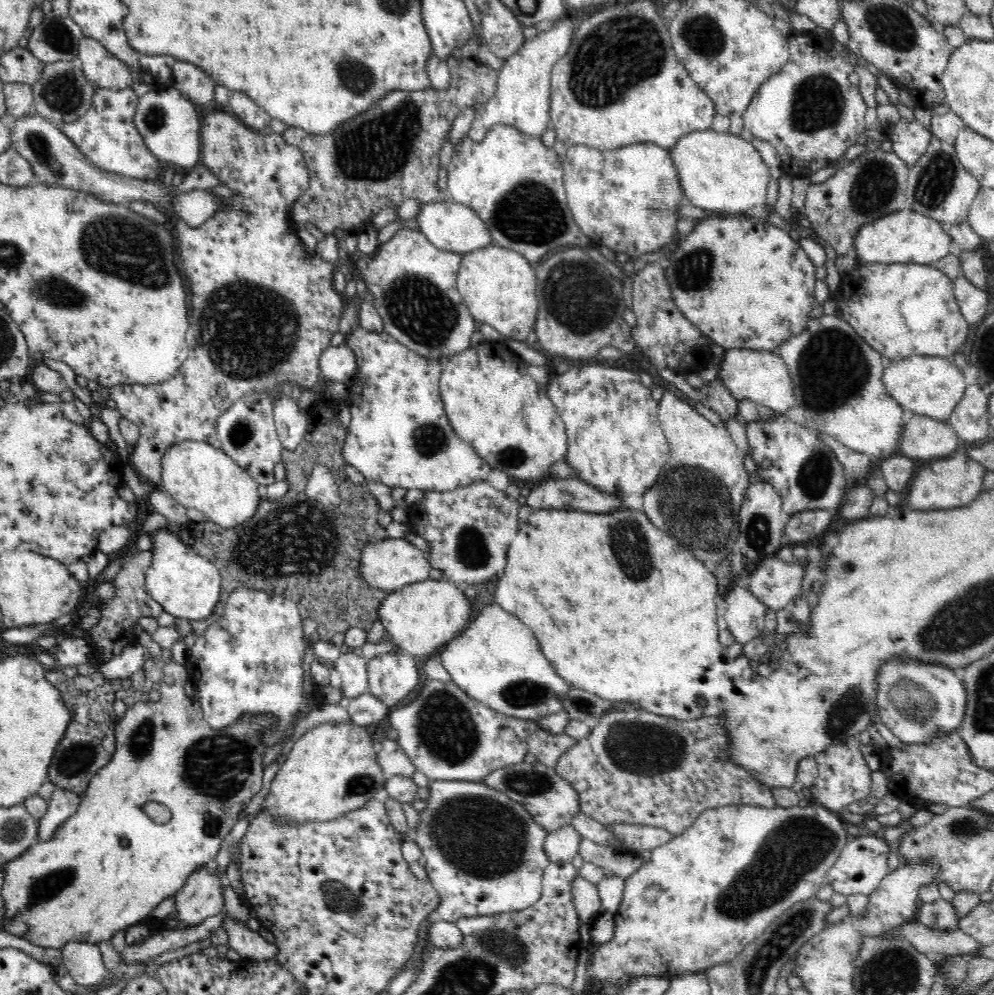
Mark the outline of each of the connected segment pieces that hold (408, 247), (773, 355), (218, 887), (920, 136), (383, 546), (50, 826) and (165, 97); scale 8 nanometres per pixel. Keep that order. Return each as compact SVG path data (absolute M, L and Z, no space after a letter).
M404 226L386 244L378 244L376 252L374 258L368 254L368 257L352 259L352 262L359 280L364 280L367 289L375 296L374 306L382 317L384 332L426 359L443 361L454 353L466 350L475 330L475 320L457 289L456 276L462 256L439 250L425 238L420 229L411 230Z
M725 349L719 366L719 377L737 401L751 400L778 413L784 413L795 406L792 377L784 359L776 351Z
M207 865L190 874L175 894L176 919L182 926L194 926L224 908L223 880L220 871L210 872Z
M902 118L898 124L890 124L884 128L890 136L892 152L900 157L908 166L914 166L915 162L926 154L931 142L932 133L917 122L909 122Z
M404 537L397 539L384 538L367 544L362 550L362 560L360 562L364 566L364 568L360 568L360 572L364 572L364 581L373 588L387 592L396 591L408 584L426 580L430 576L430 570L432 570L425 551L416 548Z
M57 787L48 798L47 813L39 819L37 840L50 840L56 830L74 814L80 806L81 796L68 789Z
M172 86L162 91L148 91L139 97L134 123L146 147L160 161L171 162L179 171L196 166L201 150L199 111L194 102Z

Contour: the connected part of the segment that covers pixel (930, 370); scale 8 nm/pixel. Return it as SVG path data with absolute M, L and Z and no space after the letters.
M914 355L903 359L883 359L884 372L882 372L882 385L892 399L900 403L904 410L912 410L916 415L924 415L938 421L944 421L952 414L956 404L962 400L967 390L968 380L954 366L952 359L944 357L931 357Z

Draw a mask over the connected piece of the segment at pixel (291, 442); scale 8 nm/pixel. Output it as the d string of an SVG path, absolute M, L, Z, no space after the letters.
M282 395L274 402L273 417L276 423L277 435L283 448L296 450L307 431L307 413L300 409L298 400Z

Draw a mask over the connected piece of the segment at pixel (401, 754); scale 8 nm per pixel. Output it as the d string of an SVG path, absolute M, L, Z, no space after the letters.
M384 739L380 742L377 763L388 777L400 775L411 778L417 771L408 755L395 740Z

